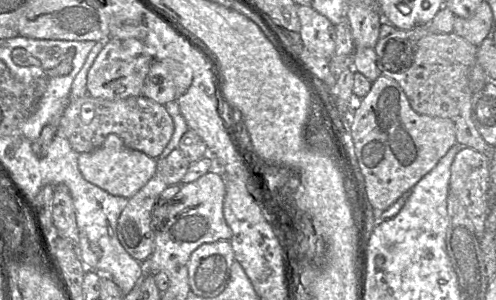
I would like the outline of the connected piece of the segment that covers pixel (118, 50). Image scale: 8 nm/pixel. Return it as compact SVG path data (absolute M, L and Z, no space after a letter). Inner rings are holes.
M108 38L101 41L106 41L106 44L88 72L88 94L107 100L140 96L145 78L155 60L146 45L134 38L125 40Z

